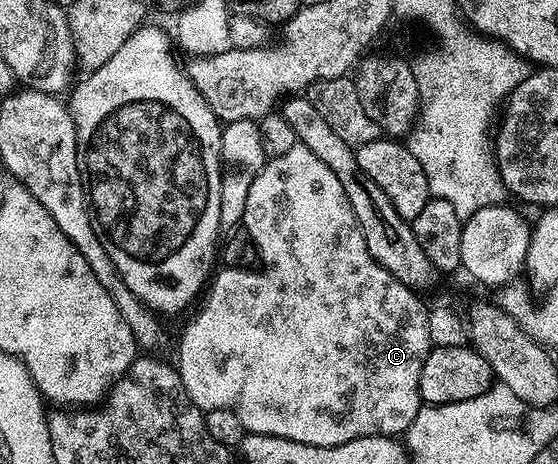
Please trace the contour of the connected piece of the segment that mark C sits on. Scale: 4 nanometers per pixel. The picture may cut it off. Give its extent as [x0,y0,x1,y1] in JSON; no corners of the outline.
[175,143,431,447]

